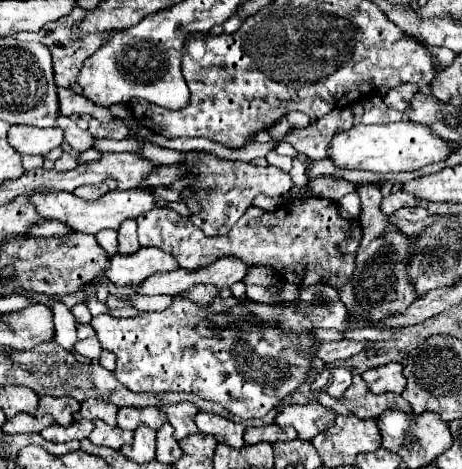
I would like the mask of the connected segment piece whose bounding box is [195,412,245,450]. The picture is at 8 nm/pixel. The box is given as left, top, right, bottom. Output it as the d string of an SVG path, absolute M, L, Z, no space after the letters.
M199 412L195 416L195 424L197 424L199 432L215 436L215 440L221 444L229 444L231 448L237 448L237 450L245 446L245 442L243 442L245 426L241 422L233 422L233 420L225 420L221 416L215 416L215 414Z

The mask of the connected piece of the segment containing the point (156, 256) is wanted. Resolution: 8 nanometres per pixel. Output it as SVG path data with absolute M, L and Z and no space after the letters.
M141 248L131 256L111 256L111 266L105 270L105 276L119 286L135 286L155 272L171 272L175 268L179 268L179 264L175 264L175 258L167 256L167 252L159 248Z

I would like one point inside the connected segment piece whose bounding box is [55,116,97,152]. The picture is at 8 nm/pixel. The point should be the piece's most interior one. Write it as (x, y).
(80, 140)

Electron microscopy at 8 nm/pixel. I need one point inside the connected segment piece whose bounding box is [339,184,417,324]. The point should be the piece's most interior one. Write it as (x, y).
(380, 286)

